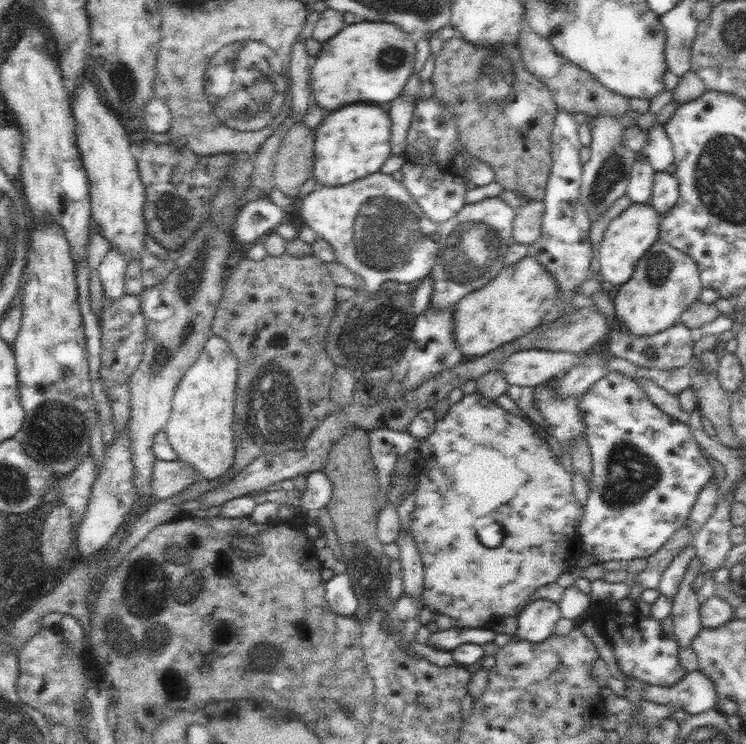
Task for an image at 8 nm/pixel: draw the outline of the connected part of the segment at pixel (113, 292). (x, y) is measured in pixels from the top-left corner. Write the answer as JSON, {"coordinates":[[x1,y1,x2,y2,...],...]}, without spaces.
{"coordinates":[[111,247,98,266,98,276,106,298,121,299,126,296,126,270,127,260,124,259,124,254,120,256,118,250]]}

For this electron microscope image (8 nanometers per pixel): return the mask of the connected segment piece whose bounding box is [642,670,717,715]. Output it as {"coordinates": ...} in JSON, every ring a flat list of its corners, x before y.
{"coordinates":[[699,670,684,675,669,687,648,684,642,698,665,705,671,702,673,710,683,710,688,715,717,708,714,683]]}

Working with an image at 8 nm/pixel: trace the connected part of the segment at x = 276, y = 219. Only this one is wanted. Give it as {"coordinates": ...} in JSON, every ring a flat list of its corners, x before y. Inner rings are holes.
{"coordinates":[[270,199,248,201,236,217,233,227,234,238,238,246,241,243,246,244,246,246,252,246,261,241,266,235,273,232,275,228,281,224,285,213,286,211,284,208,272,203]]}

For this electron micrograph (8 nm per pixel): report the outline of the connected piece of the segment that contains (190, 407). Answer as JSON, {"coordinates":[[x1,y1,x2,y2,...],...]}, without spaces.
{"coordinates":[[214,334,204,344,195,363,183,374,172,400,172,411,164,428,169,443,179,459,191,464,208,480,218,480,234,462,236,384,237,355,221,336]]}

